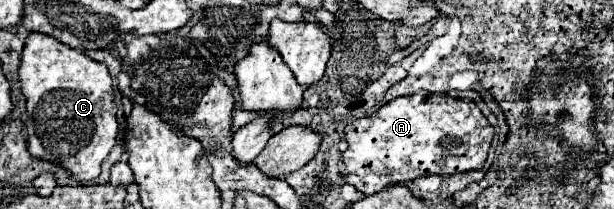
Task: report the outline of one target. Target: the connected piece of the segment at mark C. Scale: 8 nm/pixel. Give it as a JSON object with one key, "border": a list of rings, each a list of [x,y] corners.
{"border":[[[29,32],[21,52],[19,82],[27,98],[25,126],[29,152],[35,158],[65,166],[75,180],[95,180],[101,172],[101,162],[115,146],[119,130],[107,66],[51,36]]]}

